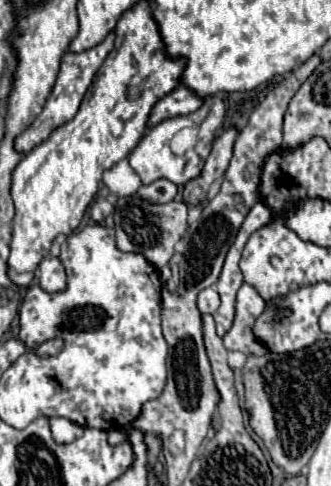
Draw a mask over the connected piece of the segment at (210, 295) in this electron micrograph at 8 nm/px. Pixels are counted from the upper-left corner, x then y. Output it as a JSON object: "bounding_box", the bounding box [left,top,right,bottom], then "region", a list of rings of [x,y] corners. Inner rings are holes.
{"bounding_box":[197,287,219,313],"region":[[[207,287],[197,295],[197,307],[199,307],[201,313],[215,313],[215,309],[219,307],[215,287]]]}

